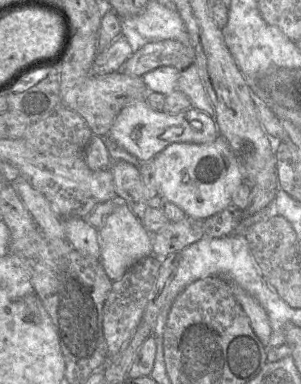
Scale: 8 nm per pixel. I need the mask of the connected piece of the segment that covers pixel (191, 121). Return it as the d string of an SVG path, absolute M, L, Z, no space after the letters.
M144 99L124 106L107 136L141 162L148 162L171 143L207 143L219 136L219 131L214 117L193 106L177 114L169 114L153 110Z

